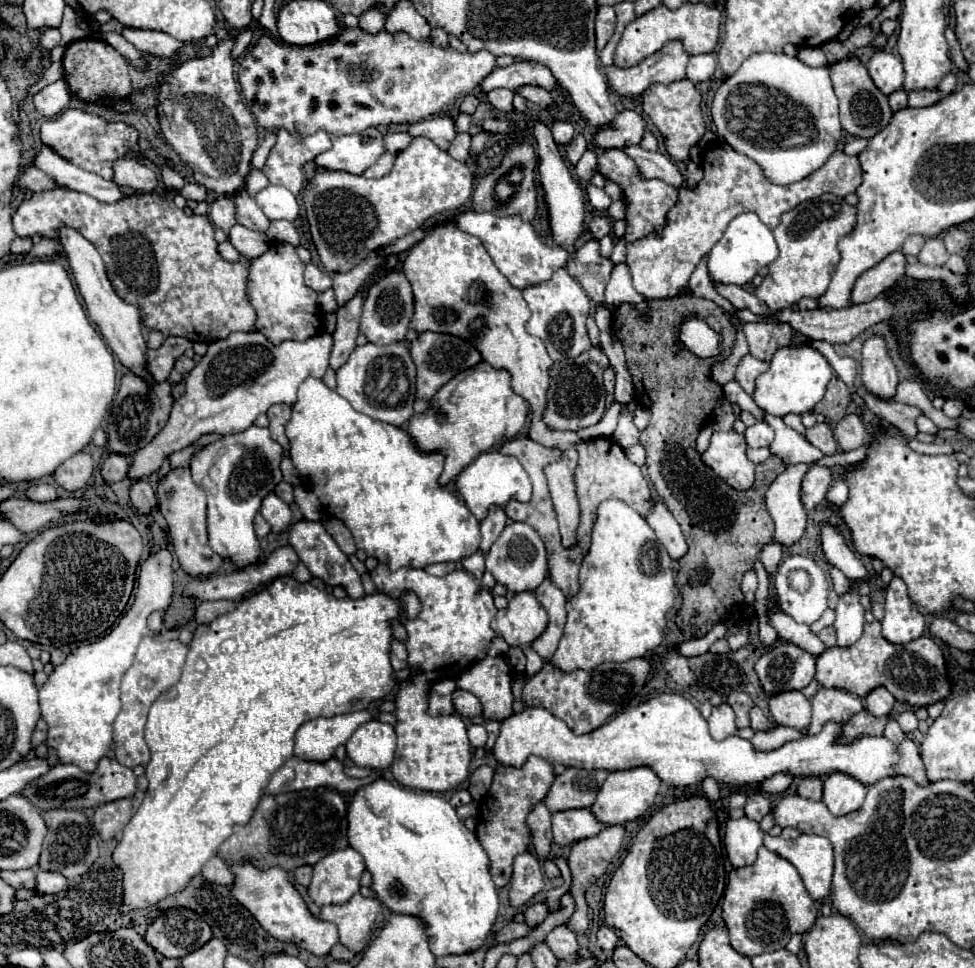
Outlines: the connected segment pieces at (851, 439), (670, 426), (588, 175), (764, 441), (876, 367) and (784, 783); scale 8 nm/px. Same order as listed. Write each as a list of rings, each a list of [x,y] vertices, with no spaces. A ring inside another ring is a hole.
[[[847,414],[835,426],[835,436],[837,436],[839,448],[843,452],[849,452],[849,450],[855,450],[861,444],[865,444],[865,426],[857,414]]]
[[[673,296],[673,298],[661,298],[661,300],[651,300],[649,308],[649,322],[641,320],[631,304],[621,304],[617,306],[613,314],[613,328],[615,336],[621,340],[627,356],[627,366],[633,376],[635,384],[635,400],[645,400],[645,404],[651,410],[651,422],[649,426],[641,432],[641,444],[647,450],[647,472],[649,478],[661,496],[661,500],[667,504],[669,512],[677,518],[681,524],[685,538],[689,540],[689,552],[679,560],[681,568],[677,574],[677,588],[681,592],[683,604],[681,610],[677,612],[677,626],[693,638],[705,636],[713,624],[725,620],[731,612],[739,610],[745,596],[741,592],[741,578],[743,574],[753,568],[753,562],[757,554],[763,550],[765,544],[773,540],[773,520],[765,510],[765,488],[785,470],[785,464],[779,456],[771,456],[765,462],[757,464],[755,468],[755,484],[749,490],[737,492],[729,484],[725,484],[721,478],[717,478],[709,466],[701,460],[701,456],[695,452],[695,438],[707,418],[711,418],[713,408],[715,408],[715,398],[723,394],[721,386],[713,380],[707,378],[707,372],[711,370],[711,364],[715,358],[699,358],[691,354],[677,338],[677,330],[689,316],[697,316],[699,320],[707,322],[715,332],[721,334],[721,346],[729,348],[733,344],[735,336],[735,326],[731,324],[727,312],[719,308],[715,302],[705,300],[705,298],[695,298],[695,296]]]
[[[587,150],[583,156],[581,156],[581,160],[577,162],[577,166],[575,166],[575,172],[577,172],[577,176],[581,178],[581,180],[591,180],[593,178],[593,174],[595,172],[599,172],[599,166],[597,166],[597,154],[595,154],[595,150]]]
[[[755,422],[753,426],[749,426],[745,430],[745,440],[751,448],[761,448],[761,446],[769,446],[773,442],[773,428],[767,422]]]
[[[873,336],[865,342],[861,366],[863,366],[861,376],[865,390],[881,400],[893,400],[899,378],[895,364],[887,354],[885,340],[881,336]]]
[[[775,774],[775,776],[767,778],[767,780],[763,780],[759,784],[759,788],[763,792],[769,792],[769,794],[781,794],[791,784],[791,780],[793,780],[793,776],[789,776],[789,774]]]

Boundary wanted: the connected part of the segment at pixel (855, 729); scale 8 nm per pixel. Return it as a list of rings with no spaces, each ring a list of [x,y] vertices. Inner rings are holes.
[[[861,710],[857,716],[853,716],[849,722],[845,722],[843,742],[849,742],[849,740],[853,740],[859,734],[881,736],[887,720],[889,720],[889,716],[873,716],[867,710]]]

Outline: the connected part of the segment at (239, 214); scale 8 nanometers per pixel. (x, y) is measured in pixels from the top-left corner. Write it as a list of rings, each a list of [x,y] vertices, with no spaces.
[[[245,184],[235,190],[233,204],[235,204],[235,218],[241,226],[245,226],[249,230],[255,230],[255,232],[267,232],[269,218],[255,204],[255,198],[249,196]]]

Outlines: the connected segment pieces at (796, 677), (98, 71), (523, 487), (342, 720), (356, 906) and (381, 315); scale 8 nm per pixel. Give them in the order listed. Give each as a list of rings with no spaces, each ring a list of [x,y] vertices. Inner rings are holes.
[[[791,642],[767,650],[755,664],[755,672],[767,694],[785,688],[805,688],[815,676],[815,656]]]
[[[75,40],[63,54],[63,78],[69,86],[71,98],[77,102],[101,100],[127,100],[133,94],[133,84],[127,72],[125,58],[105,40]]]
[[[485,452],[485,454],[477,456],[457,476],[457,490],[461,492],[463,500],[469,504],[469,508],[477,516],[477,520],[483,520],[487,516],[487,510],[489,510],[491,504],[497,504],[497,506],[505,508],[505,504],[511,498],[527,502],[529,496],[531,496],[531,480],[513,456],[503,456],[501,452]]]
[[[361,710],[305,722],[295,734],[295,756],[317,762],[329,760],[335,754],[335,748],[347,742],[349,736],[367,720],[371,720],[371,714]]]
[[[355,894],[349,902],[339,906],[323,906],[321,920],[335,922],[341,932],[341,944],[351,952],[363,952],[377,926],[381,926],[383,906],[377,898],[363,898]]]
[[[389,272],[379,282],[369,286],[367,290],[365,304],[363,304],[363,316],[361,316],[361,334],[365,334],[367,340],[377,346],[401,342],[405,338],[411,316],[413,316],[411,284],[403,276],[403,272]]]

